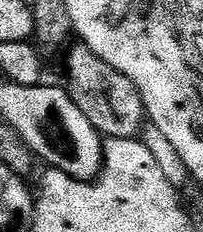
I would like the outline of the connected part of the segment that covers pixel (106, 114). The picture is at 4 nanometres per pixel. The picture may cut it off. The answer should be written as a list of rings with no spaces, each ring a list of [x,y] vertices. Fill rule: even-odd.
[[[76,43],[67,50],[68,56],[68,82],[66,88],[68,94],[78,103],[78,111],[94,123],[94,127],[99,131],[101,138],[107,139],[136,139],[141,136],[141,129],[146,124],[146,114],[144,104],[140,98],[140,93],[122,75],[122,71],[114,71],[110,63],[98,59],[94,51],[90,51],[83,43]]]

